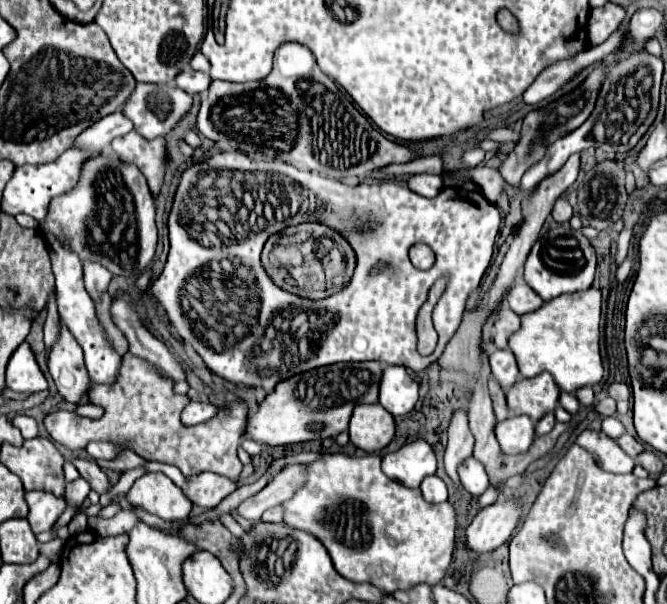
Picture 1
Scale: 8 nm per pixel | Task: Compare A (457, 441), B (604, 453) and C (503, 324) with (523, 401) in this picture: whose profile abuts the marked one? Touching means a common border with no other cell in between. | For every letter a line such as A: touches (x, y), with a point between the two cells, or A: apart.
A: apart
B: apart
C: apart

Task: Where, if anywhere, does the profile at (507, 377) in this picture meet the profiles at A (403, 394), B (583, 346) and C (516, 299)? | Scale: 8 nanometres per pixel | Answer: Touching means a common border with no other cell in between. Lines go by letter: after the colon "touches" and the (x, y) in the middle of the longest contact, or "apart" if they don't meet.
A: apart
B: touches (515, 361)
C: apart

